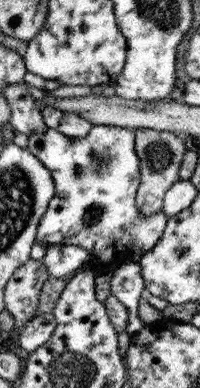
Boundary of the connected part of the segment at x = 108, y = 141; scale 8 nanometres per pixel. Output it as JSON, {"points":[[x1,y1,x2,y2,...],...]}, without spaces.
{"points":[[92,125,90,130,83,137,69,137,60,131,53,128,45,128,45,133,30,133,28,136,28,152,31,152,50,172,53,186,54,197,48,202,46,211,42,214,35,235,35,242,41,245,43,248,58,245,78,246,84,248,88,252,87,266,96,275,112,274,112,272,120,265,130,262,131,252,134,248,140,248,140,252,147,252,152,249,158,239,164,233,165,223,167,218,161,213,151,215,150,217,144,217,138,213,138,208,135,204,136,190,139,184,139,158,136,156,134,150,134,133,127,128,120,128,110,125]]}

